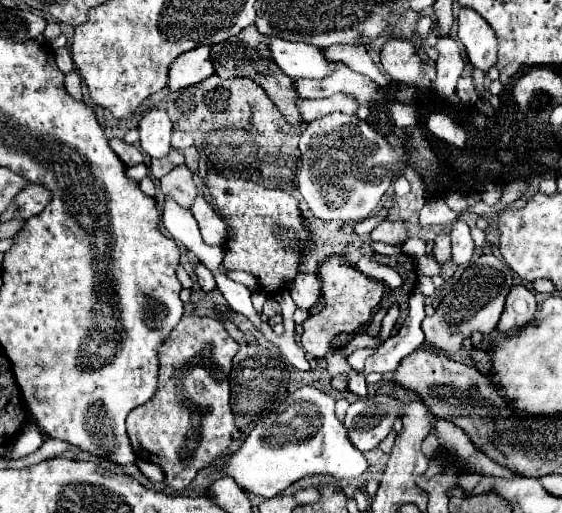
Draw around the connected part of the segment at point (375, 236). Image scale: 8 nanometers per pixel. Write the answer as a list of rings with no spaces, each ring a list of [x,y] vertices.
[[[381,221],[373,231],[371,231],[373,241],[383,241],[389,245],[395,245],[399,241],[407,239],[407,227],[399,221]]]

